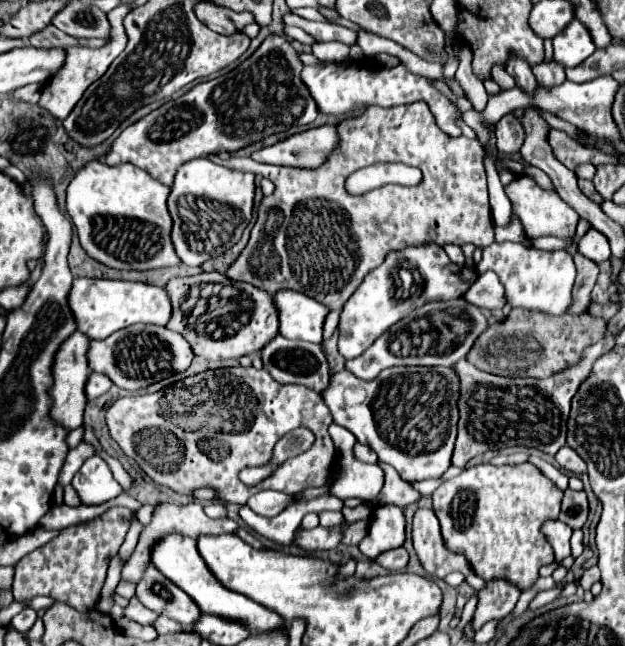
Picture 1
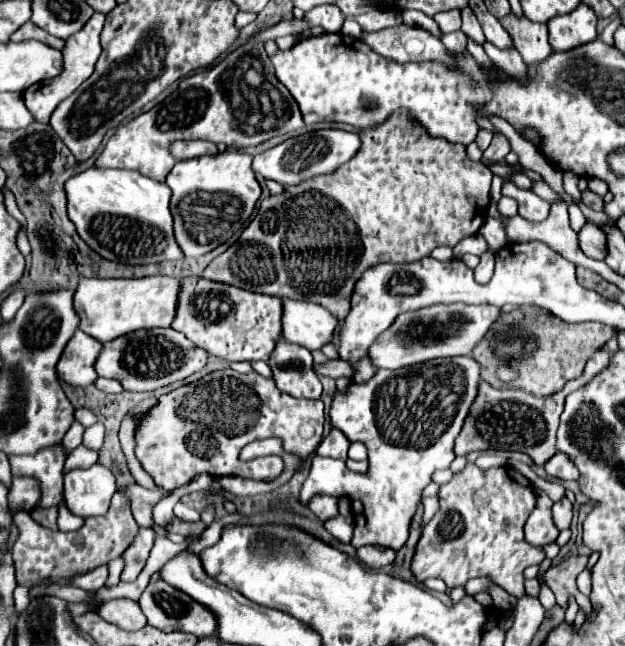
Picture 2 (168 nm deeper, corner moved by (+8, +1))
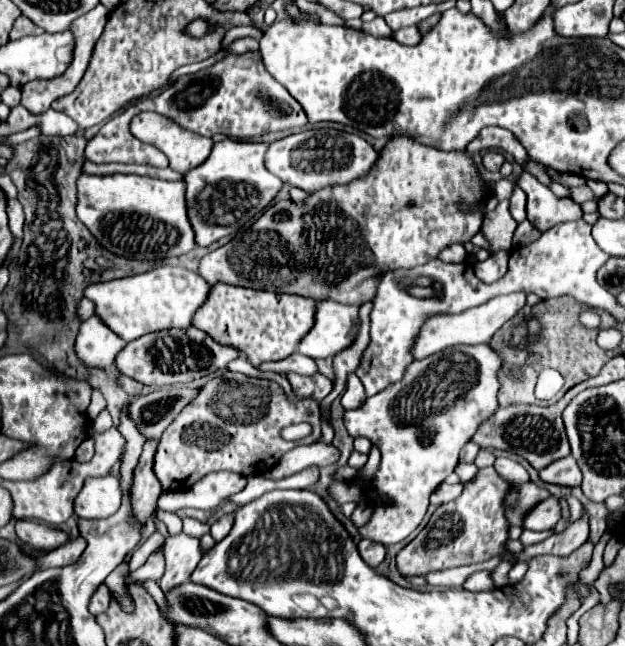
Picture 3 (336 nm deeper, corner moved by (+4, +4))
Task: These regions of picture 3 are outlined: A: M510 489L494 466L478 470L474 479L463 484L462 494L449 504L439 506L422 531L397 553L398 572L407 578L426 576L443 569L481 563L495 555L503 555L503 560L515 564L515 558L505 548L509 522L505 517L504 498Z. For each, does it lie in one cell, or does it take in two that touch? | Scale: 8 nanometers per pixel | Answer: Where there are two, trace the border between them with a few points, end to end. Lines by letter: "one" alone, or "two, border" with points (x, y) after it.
A: one

